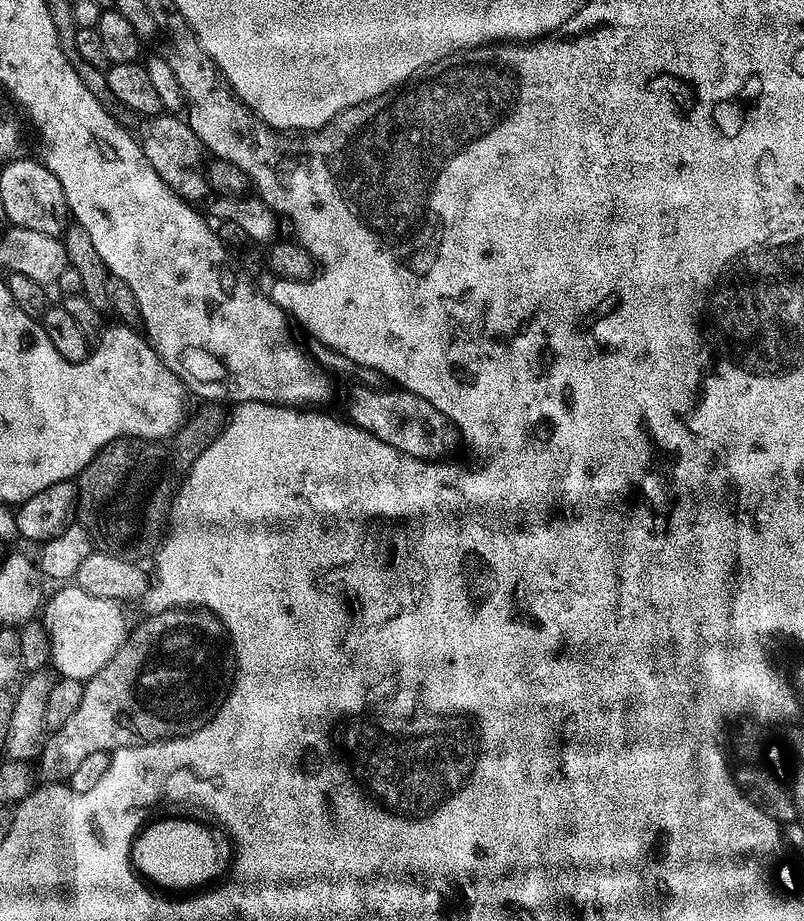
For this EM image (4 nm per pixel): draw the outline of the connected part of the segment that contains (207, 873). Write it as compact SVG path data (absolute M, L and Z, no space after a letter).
M160 820L157 824L151 824L140 829L130 849L132 867L145 881L151 882L157 889L196 890L217 879L215 876L220 872L220 844L206 825L196 820Z

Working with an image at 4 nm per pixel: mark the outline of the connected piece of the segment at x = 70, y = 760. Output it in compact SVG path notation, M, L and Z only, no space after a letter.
M200 606L156 610L151 614L153 616L149 620L142 621L137 628L135 625L129 631L118 654L114 654L114 658L110 658L110 662L106 662L106 666L102 666L102 670L84 684L82 706L78 706L72 717L43 741L38 772L41 777L45 776L45 781L68 782L74 770L81 765L82 758L89 757L91 753L113 753L117 748L172 740L176 733L196 729L196 725L202 724L209 715L215 717L224 705L224 699L228 697L224 688L230 691L234 675L232 646L224 623Z

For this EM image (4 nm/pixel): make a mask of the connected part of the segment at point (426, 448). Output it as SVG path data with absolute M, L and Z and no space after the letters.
M360 388L357 396L348 404L347 419L357 429L365 428L368 431L365 433L371 439L390 445L399 455L429 462L451 457L448 455L455 450L456 443L461 443L462 435L450 417L442 414L442 410L430 406L426 398L418 398L418 394L403 390L388 391L375 392L369 388Z

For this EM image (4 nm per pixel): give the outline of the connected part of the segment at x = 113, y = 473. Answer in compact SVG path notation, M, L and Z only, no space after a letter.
M120 436L116 440L110 441L80 472L76 490L75 515L78 517L79 523L83 524L91 534L93 545L99 551L123 560L144 562L144 552L148 552L148 548L152 548L152 544L156 544L156 536L160 536L160 524L164 524L164 512L168 512L168 496L172 496L172 489L172 476L168 476L168 460L164 460L164 452L160 452L160 448L152 448L152 444L143 444L142 438L137 436Z

